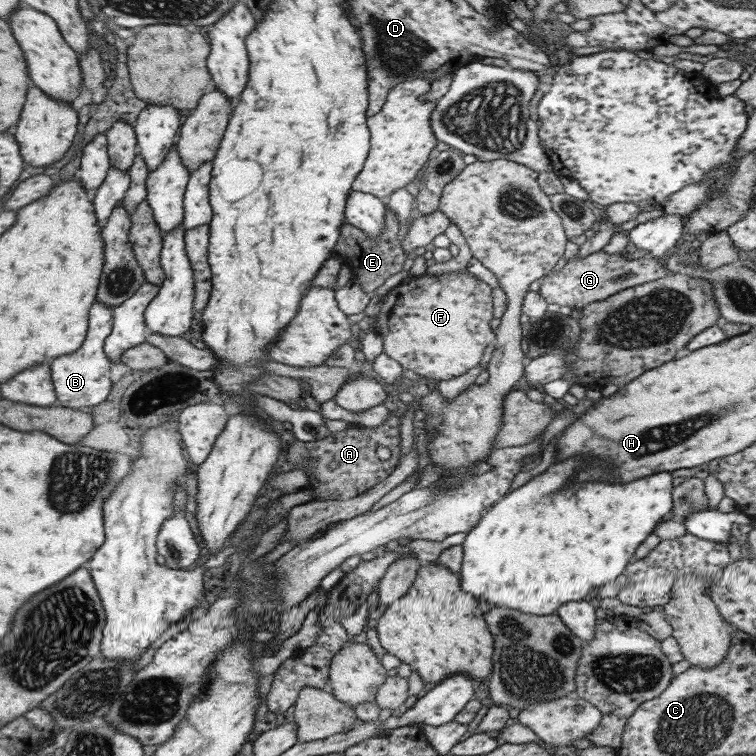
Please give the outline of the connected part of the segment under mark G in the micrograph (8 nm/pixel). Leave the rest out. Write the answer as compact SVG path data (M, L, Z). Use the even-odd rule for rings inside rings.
M602 250L589 254L589 256L585 258L577 258L577 254L575 254L575 256L572 256L565 262L561 269L551 271L556 271L556 273L552 274L551 272L547 272L547 274L542 277L542 283L537 290L538 294L546 301L547 305L556 304L559 307L567 306L571 310L584 309L587 304L605 300L605 298L616 294L616 292L624 288L632 288L639 284L663 278L663 276L671 274L667 268L663 268L663 266L659 264L658 259L637 256L637 259L628 260L626 256L621 253L607 254Z

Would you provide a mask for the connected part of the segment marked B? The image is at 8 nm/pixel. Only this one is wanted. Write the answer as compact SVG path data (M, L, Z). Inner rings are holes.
M93 302L88 310L86 337L71 354L61 354L48 362L50 378L59 406L70 409L88 409L107 398L112 383L109 380L109 358L103 352L105 337L110 333L112 309L101 302Z

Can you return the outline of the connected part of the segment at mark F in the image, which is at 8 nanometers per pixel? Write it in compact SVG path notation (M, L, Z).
M467 270L434 275L423 273L408 278L381 297L378 307L373 311L375 320L371 330L383 339L381 352L397 361L401 368L418 374L424 385L433 385L440 380L465 374L478 364L485 346L494 342L495 334L489 326L489 320L493 318L490 293L491 287Z

